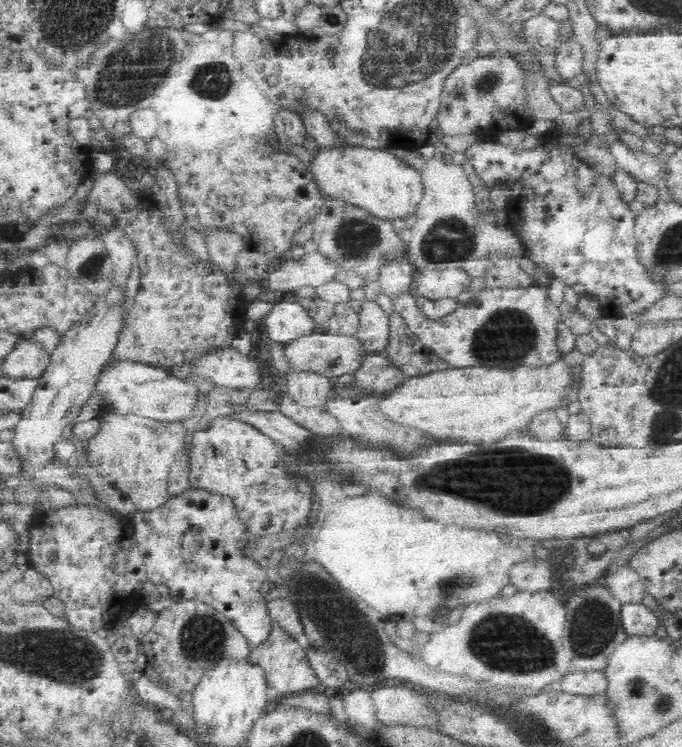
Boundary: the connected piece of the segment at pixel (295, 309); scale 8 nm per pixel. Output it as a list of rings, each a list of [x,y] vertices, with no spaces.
[[[280,296],[280,304],[260,314],[267,338],[276,344],[278,349],[316,331],[314,319],[291,296]]]

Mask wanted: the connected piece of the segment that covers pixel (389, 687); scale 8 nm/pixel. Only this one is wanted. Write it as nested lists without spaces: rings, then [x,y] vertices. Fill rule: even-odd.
[[[383,683],[370,688],[378,724],[414,725],[437,730],[438,714],[410,684]]]

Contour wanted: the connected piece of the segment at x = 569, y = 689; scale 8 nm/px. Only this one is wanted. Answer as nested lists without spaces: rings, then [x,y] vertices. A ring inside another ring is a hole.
[[[605,670],[576,672],[565,675],[557,688],[571,695],[589,697],[608,689],[609,681]]]

